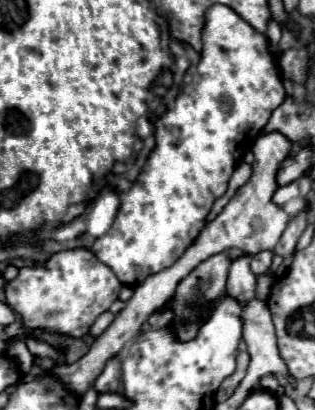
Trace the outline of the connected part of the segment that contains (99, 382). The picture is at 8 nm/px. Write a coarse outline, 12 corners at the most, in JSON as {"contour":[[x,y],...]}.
{"contour":[[121,356],[105,364],[95,380],[97,392],[117,392]]}

